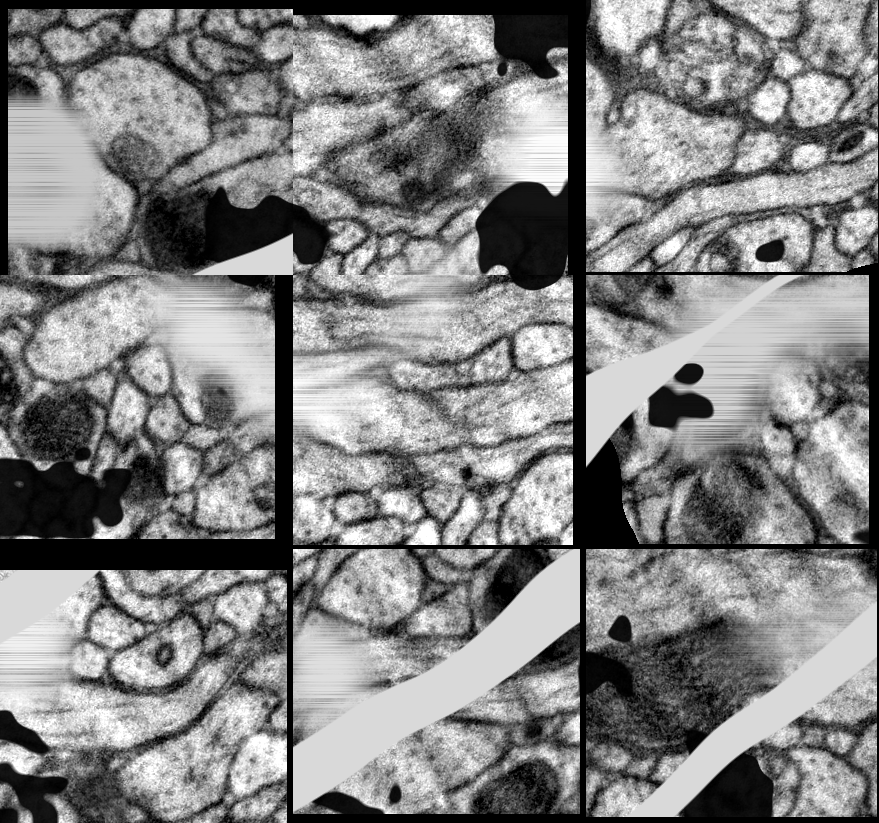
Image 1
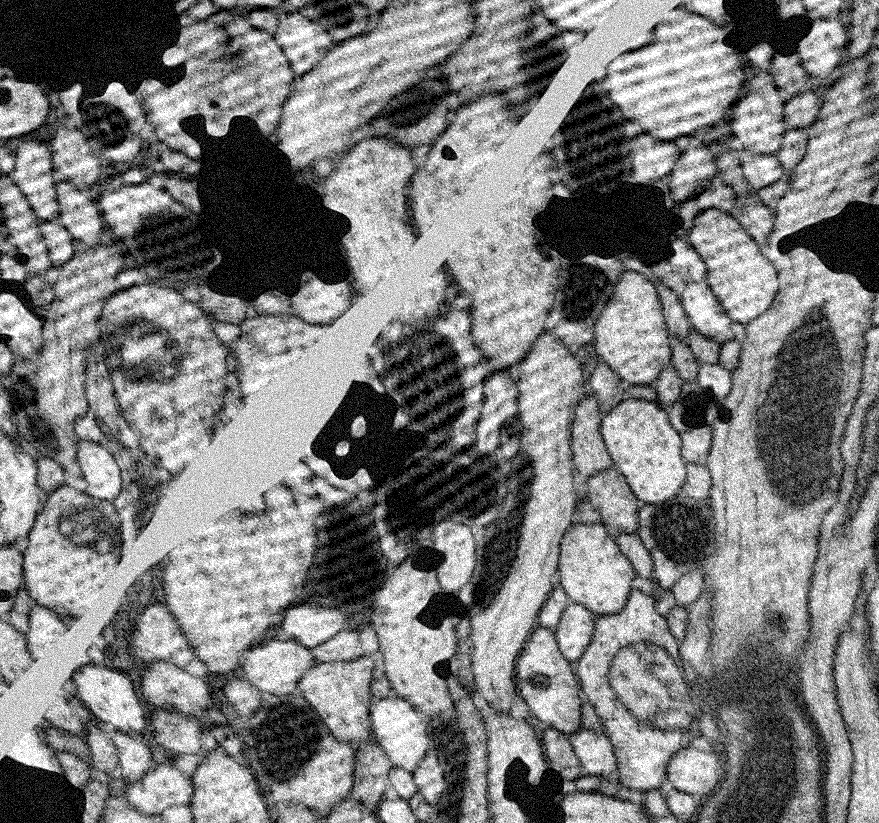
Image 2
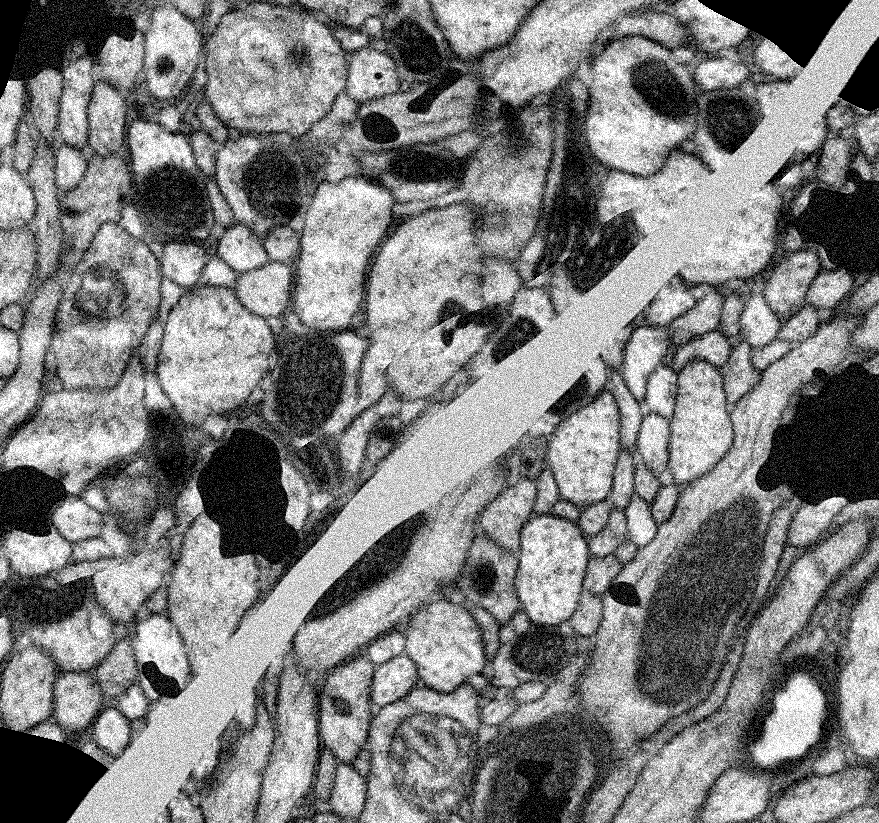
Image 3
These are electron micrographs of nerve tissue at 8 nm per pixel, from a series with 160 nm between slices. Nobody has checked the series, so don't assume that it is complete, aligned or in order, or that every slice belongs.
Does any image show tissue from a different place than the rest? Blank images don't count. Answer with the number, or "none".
none

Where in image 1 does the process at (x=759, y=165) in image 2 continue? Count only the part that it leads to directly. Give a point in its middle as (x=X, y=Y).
(x=150, y=24)

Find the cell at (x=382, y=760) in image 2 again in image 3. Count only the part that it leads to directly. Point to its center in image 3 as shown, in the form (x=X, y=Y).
(x=119, y=672)

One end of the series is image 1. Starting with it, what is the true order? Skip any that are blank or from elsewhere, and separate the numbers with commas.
1, 3, 2

